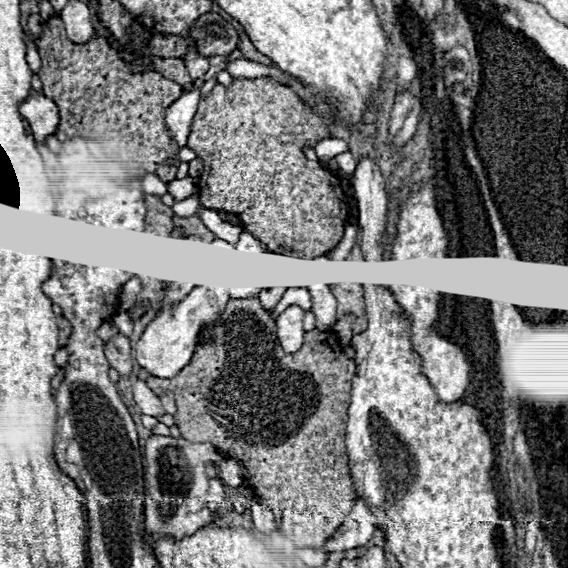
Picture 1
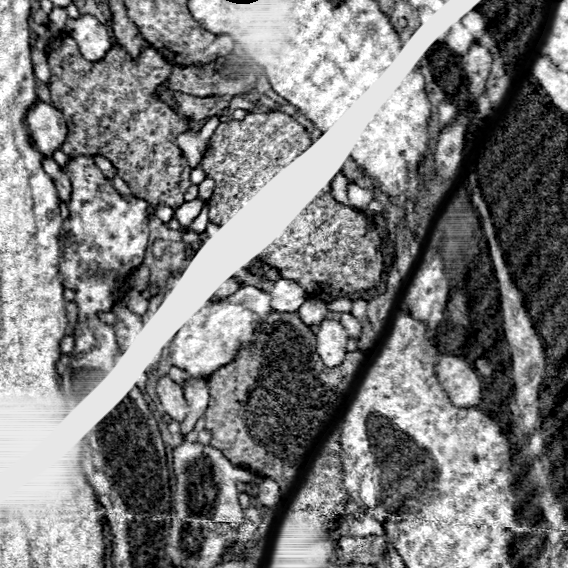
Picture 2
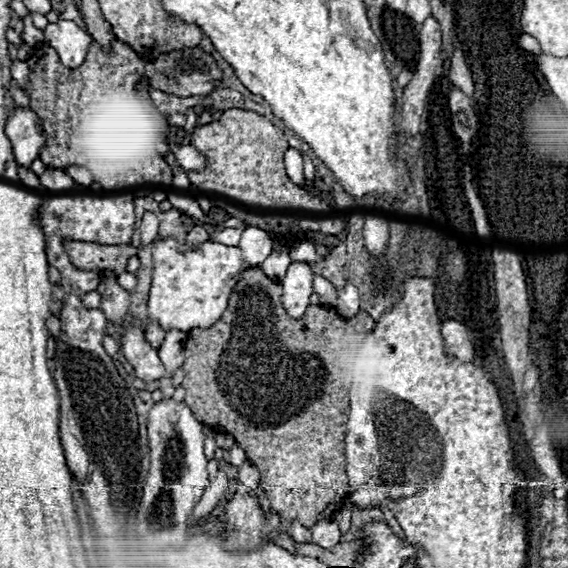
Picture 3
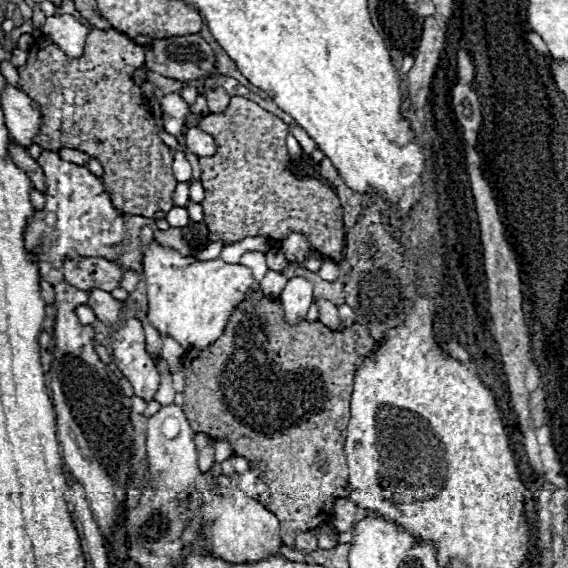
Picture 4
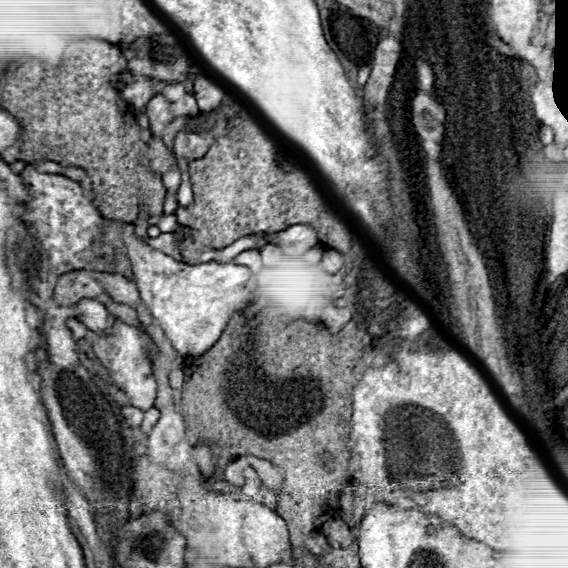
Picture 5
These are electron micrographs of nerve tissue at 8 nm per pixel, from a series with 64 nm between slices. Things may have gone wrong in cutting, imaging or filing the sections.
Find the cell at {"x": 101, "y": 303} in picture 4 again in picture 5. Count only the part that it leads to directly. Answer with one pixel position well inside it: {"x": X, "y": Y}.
{"x": 93, "y": 314}

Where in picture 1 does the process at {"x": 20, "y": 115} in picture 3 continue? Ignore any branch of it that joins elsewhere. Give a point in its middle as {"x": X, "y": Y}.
{"x": 44, "y": 116}

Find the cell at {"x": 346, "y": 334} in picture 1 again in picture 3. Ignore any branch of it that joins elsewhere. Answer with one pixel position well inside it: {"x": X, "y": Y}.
{"x": 347, "y": 306}

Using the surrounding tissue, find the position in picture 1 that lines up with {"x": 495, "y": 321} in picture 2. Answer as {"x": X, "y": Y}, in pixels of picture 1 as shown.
{"x": 483, "y": 309}

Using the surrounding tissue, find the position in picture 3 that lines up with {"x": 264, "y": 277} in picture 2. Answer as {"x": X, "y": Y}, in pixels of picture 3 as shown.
{"x": 230, "y": 227}

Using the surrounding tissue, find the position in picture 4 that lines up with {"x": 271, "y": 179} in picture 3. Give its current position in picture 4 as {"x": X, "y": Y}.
{"x": 273, "y": 162}

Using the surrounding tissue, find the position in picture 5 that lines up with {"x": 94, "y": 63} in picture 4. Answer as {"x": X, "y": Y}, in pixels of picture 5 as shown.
{"x": 76, "y": 74}

